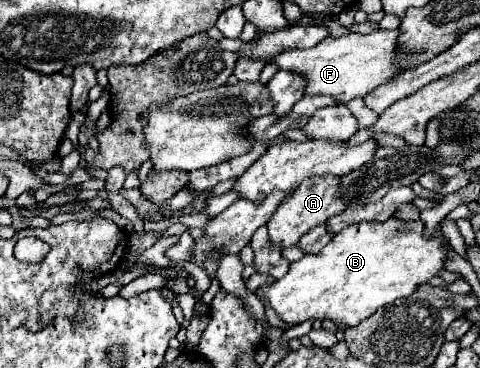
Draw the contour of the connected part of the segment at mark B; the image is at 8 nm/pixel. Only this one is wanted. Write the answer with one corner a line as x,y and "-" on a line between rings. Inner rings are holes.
389,218
387,222
361,222
347,226
319,254
307,254
301,260
291,262
289,272
283,278
259,286
255,294
267,308
275,310
287,326
295,326
305,320
333,320
335,324
349,328
369,318
377,308
391,304
397,298
411,296
419,284
427,282
431,276
437,276
445,262
441,236
443,234
437,232
433,240
425,240
421,220
405,222

